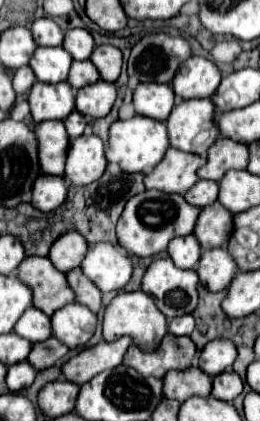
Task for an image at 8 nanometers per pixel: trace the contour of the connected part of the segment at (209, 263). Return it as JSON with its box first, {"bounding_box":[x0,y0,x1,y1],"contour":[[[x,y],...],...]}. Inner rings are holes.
{"bounding_box":[197,246,237,292],"contour":[[[225,246],[203,252],[197,268],[201,284],[211,292],[229,288],[231,280],[235,278],[235,272],[237,272],[237,264]]]}

